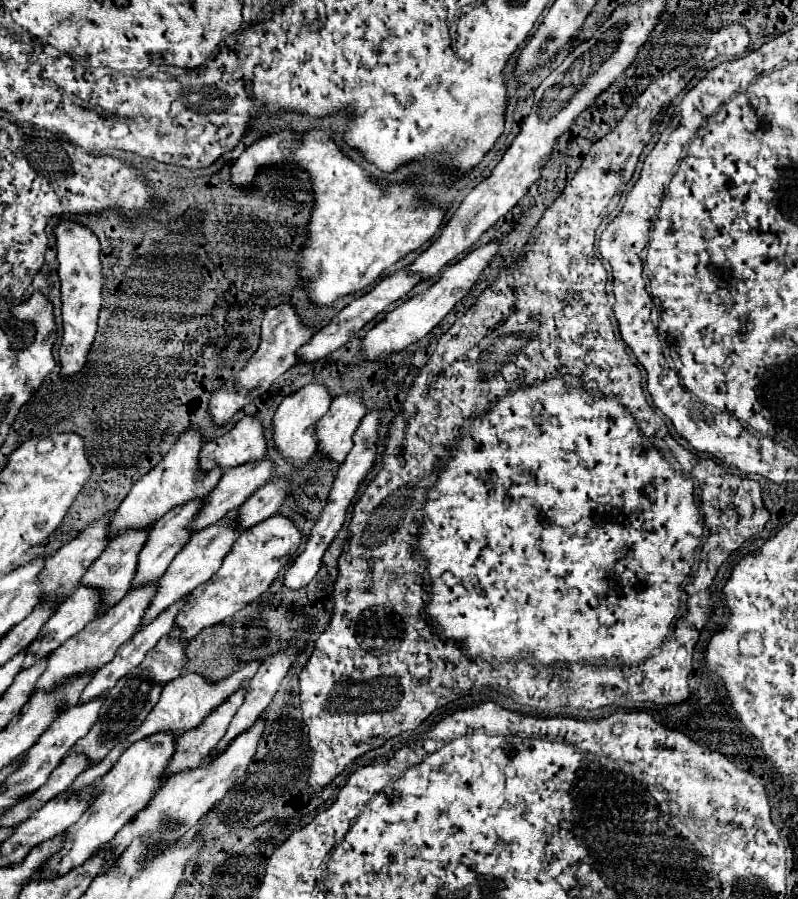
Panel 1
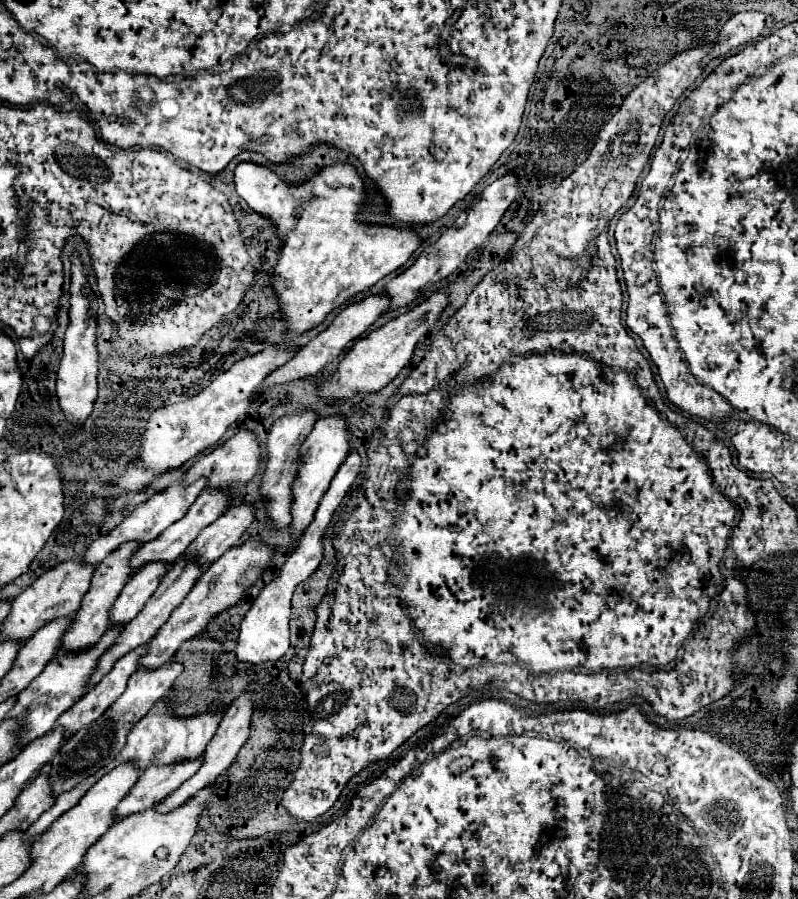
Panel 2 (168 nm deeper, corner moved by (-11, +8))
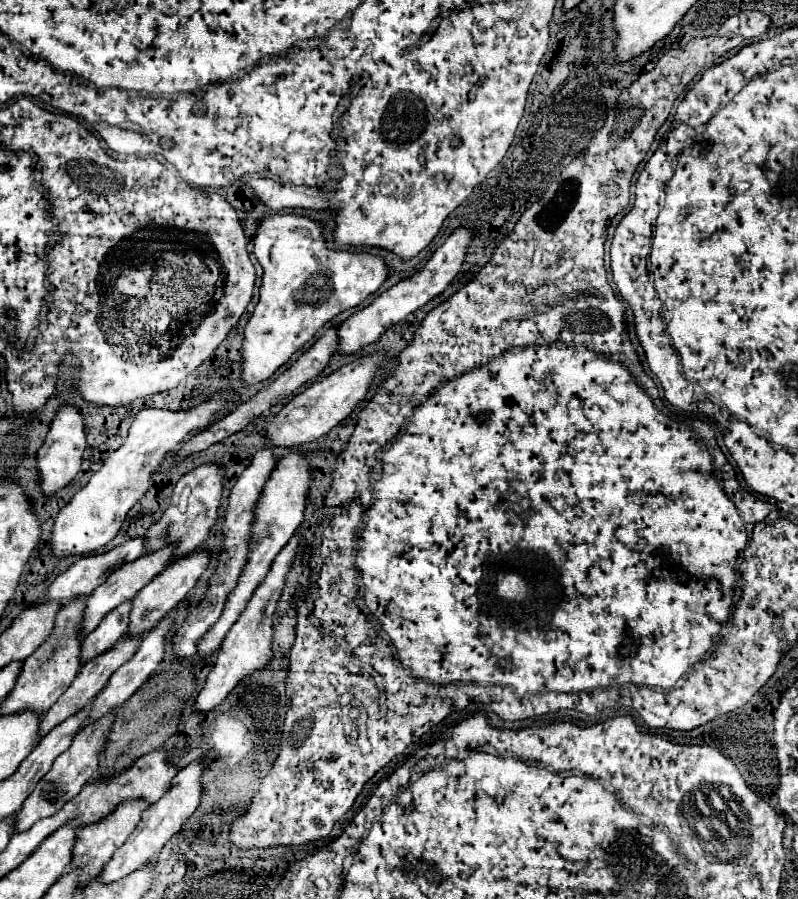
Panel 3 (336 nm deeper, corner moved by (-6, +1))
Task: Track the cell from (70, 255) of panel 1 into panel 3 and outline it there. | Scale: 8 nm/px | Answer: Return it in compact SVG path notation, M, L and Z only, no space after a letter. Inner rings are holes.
M62 405L60 411L56 413L50 431L46 435L44 445L36 453L36 469L38 469L38 479L40 479L40 489L44 497L56 495L60 489L72 483L76 473L80 471L80 461L82 461L82 451L86 449L86 433L84 433L84 421L82 415L78 413L76 407L72 405Z

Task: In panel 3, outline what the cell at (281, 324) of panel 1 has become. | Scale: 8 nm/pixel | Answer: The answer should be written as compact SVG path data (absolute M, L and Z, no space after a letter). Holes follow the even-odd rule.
M218 391L208 403L202 403L200 407L190 411L166 411L166 409L138 411L130 425L130 433L124 445L116 449L92 475L88 485L82 487L64 509L60 509L48 541L52 555L54 557L88 555L110 543L116 537L118 529L122 527L130 507L134 507L150 487L150 475L162 469L166 453L178 451L182 443L186 443L196 431L208 427L216 417L216 411L234 397L236 395L232 391Z

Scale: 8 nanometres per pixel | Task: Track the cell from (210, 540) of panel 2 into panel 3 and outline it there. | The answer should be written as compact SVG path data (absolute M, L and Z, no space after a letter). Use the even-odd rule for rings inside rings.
M194 551L192 555L170 563L160 575L156 575L156 579L152 579L152 583L148 583L148 587L144 587L140 591L140 595L136 595L136 599L132 601L130 625L126 629L126 637L136 637L136 635L144 635L144 633L152 631L156 627L156 623L164 615L168 615L182 599L186 599L190 589L194 589L198 577L204 573L208 561L210 561L208 551Z

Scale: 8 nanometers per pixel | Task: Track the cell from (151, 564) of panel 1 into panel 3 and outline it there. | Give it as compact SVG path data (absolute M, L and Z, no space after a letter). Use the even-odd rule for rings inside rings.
M122 603L116 611L110 611L90 635L84 637L80 647L80 665L86 665L90 659L110 651L116 645L128 627L130 607L132 603Z

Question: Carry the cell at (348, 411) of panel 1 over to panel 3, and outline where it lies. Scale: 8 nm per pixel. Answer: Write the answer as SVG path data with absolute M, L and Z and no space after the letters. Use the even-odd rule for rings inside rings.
M298 453L286 455L278 463L278 467L272 471L270 479L266 481L262 495L254 507L254 523L252 523L252 531L250 531L250 555L244 565L244 571L240 573L236 587L228 593L220 619L196 641L198 655L204 661L210 661L210 657L216 653L224 635L228 633L232 623L236 623L236 619L240 617L240 611L244 611L244 603L250 599L254 587L262 581L262 577L268 573L268 567L272 565L274 557L282 551L282 547L290 541L290 537L302 523L308 487L310 487L310 467L308 467L308 461L304 457L300 457Z

